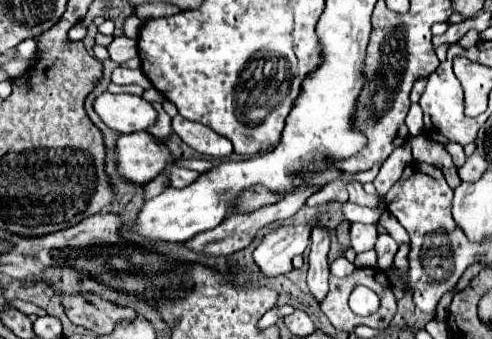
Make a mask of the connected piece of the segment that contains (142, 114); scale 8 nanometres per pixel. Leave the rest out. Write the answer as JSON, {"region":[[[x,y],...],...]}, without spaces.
{"region":[[[104,91],[94,99],[92,107],[102,123],[118,133],[144,131],[156,121],[154,107],[138,95],[112,95]]]}

